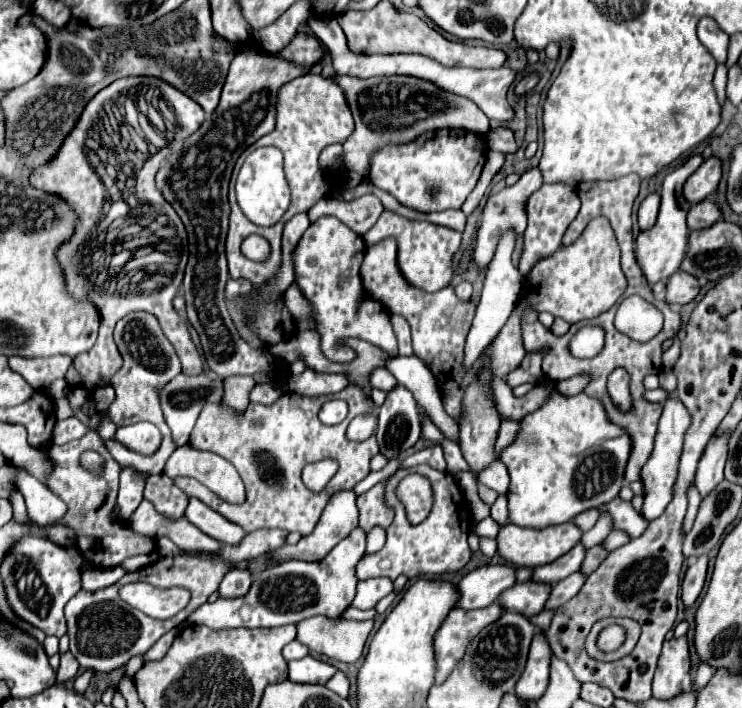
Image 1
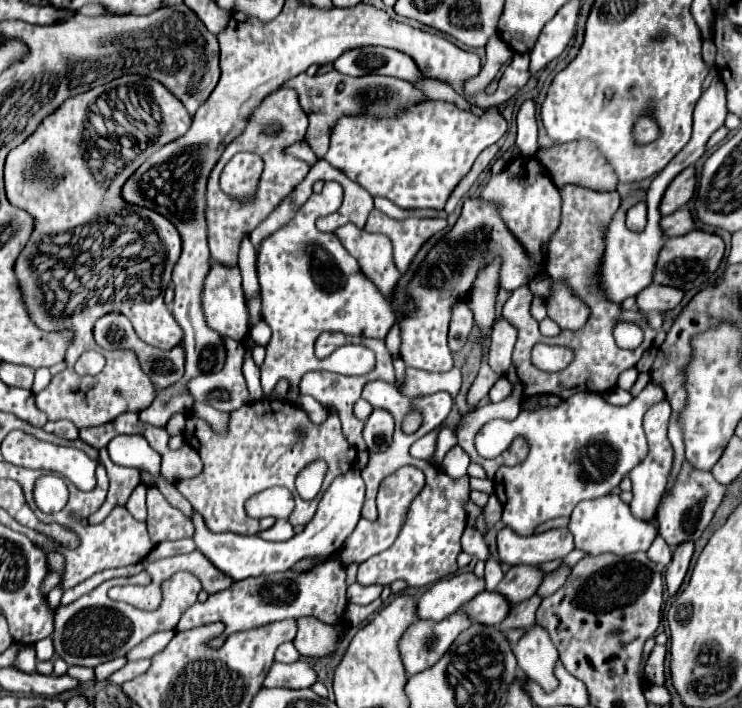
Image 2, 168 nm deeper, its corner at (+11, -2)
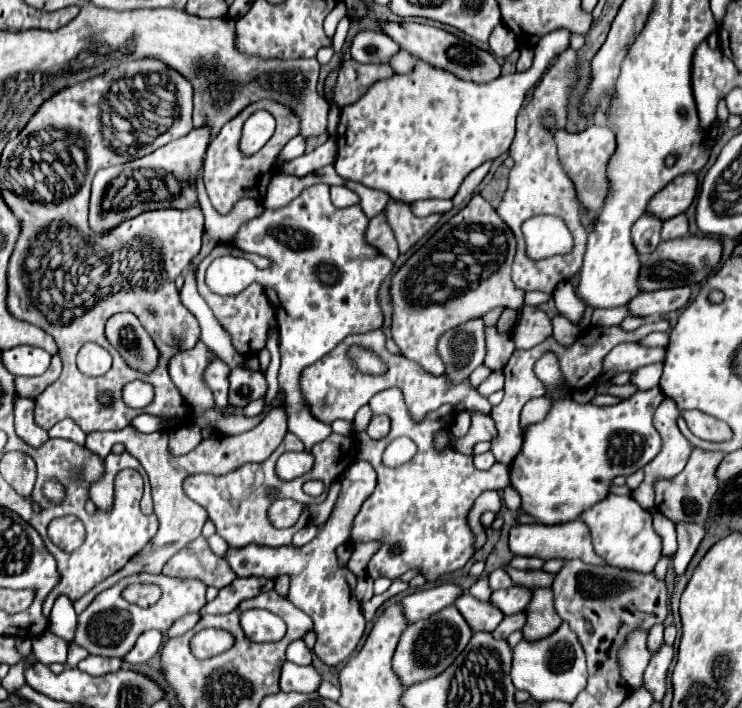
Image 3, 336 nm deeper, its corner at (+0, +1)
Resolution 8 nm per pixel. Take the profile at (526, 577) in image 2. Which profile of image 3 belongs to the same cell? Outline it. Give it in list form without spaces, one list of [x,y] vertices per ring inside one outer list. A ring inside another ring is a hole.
[[[514,584],[512,588],[496,590],[490,600],[492,600],[492,604],[498,606],[504,614],[516,614],[516,612],[524,610],[526,604],[530,604],[530,600],[532,600],[532,590],[526,588],[526,586]]]

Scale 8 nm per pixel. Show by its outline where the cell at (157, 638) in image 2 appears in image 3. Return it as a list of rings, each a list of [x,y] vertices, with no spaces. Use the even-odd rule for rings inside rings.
[[[188,614],[188,616],[180,618],[180,620],[178,620],[178,622],[164,634],[164,638],[174,638],[174,636],[182,636],[182,634],[186,634],[198,620],[200,620],[198,614]]]

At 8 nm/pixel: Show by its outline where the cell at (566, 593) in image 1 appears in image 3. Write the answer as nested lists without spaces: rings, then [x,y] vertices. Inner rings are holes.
[[[526,612],[510,614],[510,616],[506,616],[506,618],[500,622],[500,626],[498,626],[492,634],[496,634],[496,638],[508,638],[512,632],[522,630],[524,624],[526,624]]]

